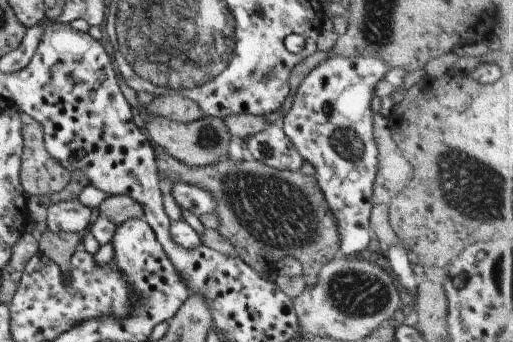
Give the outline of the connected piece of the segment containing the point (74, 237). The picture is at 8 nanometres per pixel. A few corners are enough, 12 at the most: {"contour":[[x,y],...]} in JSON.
{"contour":[[80,233],[38,236],[39,253],[69,270],[72,254],[81,249]]}

